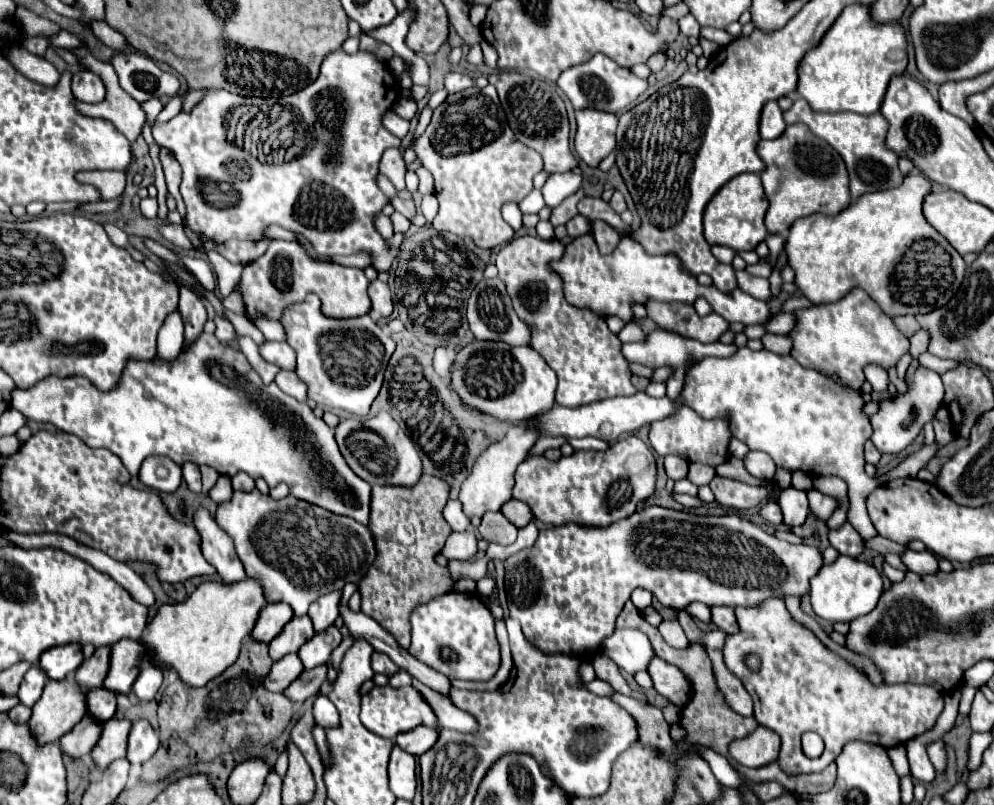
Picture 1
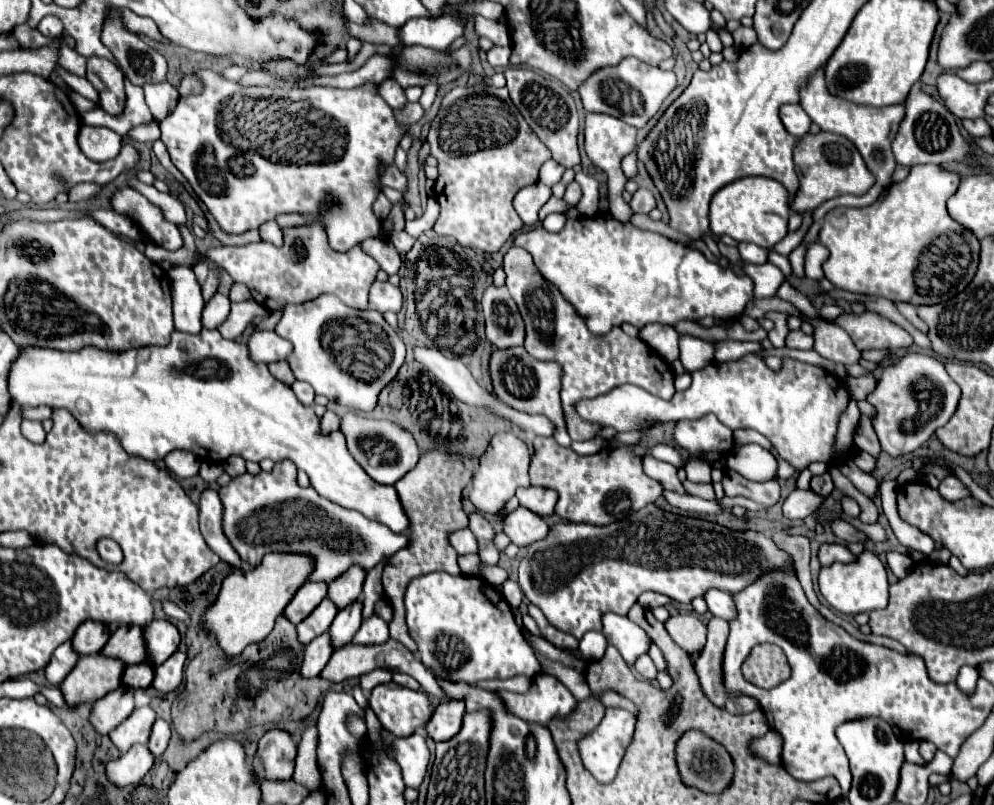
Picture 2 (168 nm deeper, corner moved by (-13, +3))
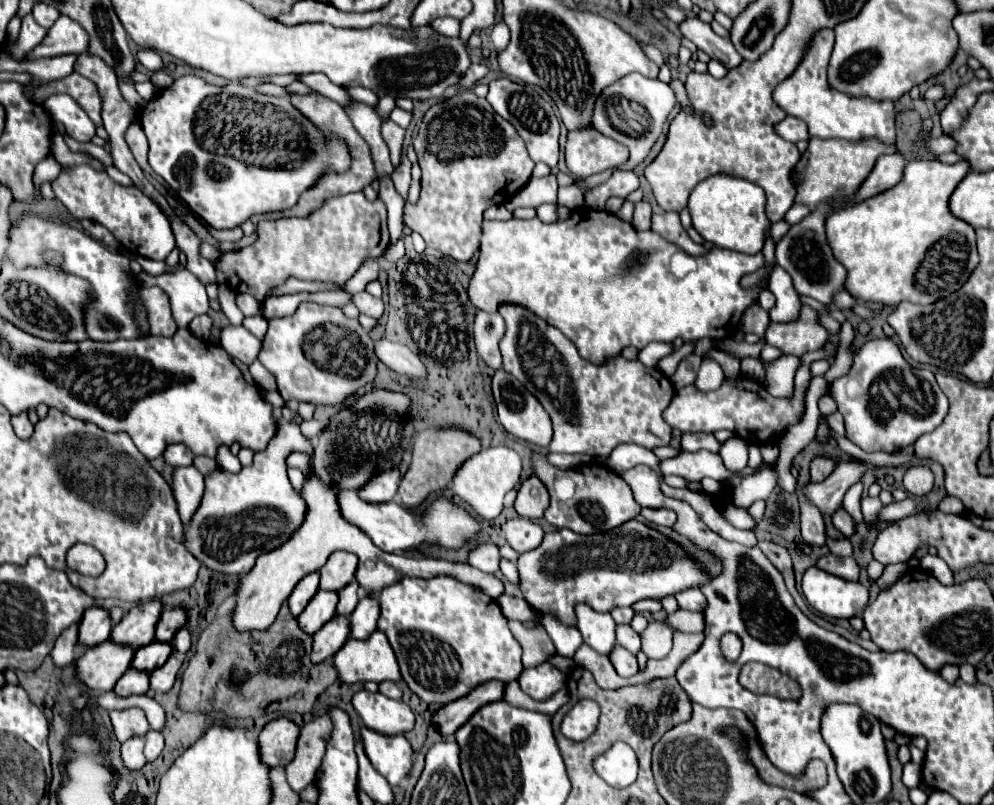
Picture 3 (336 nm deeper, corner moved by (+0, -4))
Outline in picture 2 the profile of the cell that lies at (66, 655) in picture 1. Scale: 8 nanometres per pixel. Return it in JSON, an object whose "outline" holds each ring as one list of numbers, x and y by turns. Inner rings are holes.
{"outline":[[85,622,85,626,79,626,77,634,73,636,73,650,79,656,99,654,101,648,107,644,107,640,109,634,105,626,101,626,99,622]]}

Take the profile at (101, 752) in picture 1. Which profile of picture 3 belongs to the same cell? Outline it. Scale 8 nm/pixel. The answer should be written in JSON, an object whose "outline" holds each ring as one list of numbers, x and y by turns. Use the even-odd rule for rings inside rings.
{"outline":[[130,707,130,709,120,709,120,711,110,711,110,719,114,725,116,739,124,743,126,739,134,735,144,735,148,733,148,721,142,709]]}

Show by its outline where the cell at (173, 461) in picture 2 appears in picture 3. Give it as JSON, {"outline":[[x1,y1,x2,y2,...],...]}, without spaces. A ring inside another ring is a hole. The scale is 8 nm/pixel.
{"outline":[[176,443,176,445,170,445,164,451,164,459,172,467,188,467,188,465,192,465,194,455,192,455,192,451,184,443]]}

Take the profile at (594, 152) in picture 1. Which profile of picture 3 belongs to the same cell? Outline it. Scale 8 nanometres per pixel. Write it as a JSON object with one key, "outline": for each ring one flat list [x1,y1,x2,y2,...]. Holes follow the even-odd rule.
{"outline":[[594,127,568,133,566,167,572,177,586,179,610,167,622,165,624,161,628,161,628,149,610,137,604,137]]}

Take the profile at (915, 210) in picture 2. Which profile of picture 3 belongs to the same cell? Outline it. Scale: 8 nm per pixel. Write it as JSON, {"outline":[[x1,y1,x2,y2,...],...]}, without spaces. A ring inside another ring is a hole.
{"outline":[[938,159,932,161,910,161,904,169,902,181,876,195,870,197,868,203,856,203,852,207,834,211,826,221,826,235,828,243,832,245,832,251,836,253,836,259,848,269,848,281,846,289,858,297,858,301,878,301,882,305,886,303,920,303,928,305,934,303,954,291,958,291,972,271,978,265,976,255,976,231,966,221,952,215,948,201,958,183,968,175,970,163,958,161,954,165,940,163]]}

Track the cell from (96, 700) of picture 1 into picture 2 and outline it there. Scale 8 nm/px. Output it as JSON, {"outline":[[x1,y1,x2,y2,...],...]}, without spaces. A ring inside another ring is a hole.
{"outline":[[143,662,143,664,137,664,137,666,125,668,121,684,125,688,145,690,145,688,151,686,151,680,153,680,153,666,145,666,145,662]]}

